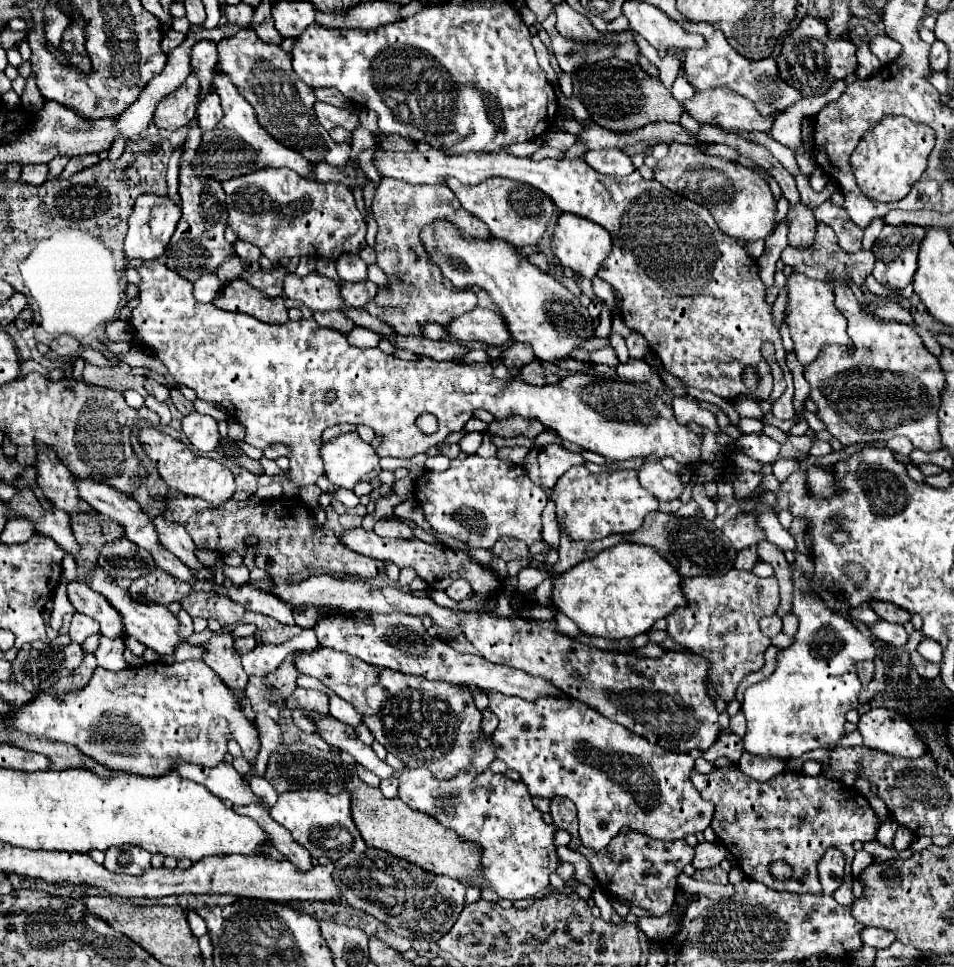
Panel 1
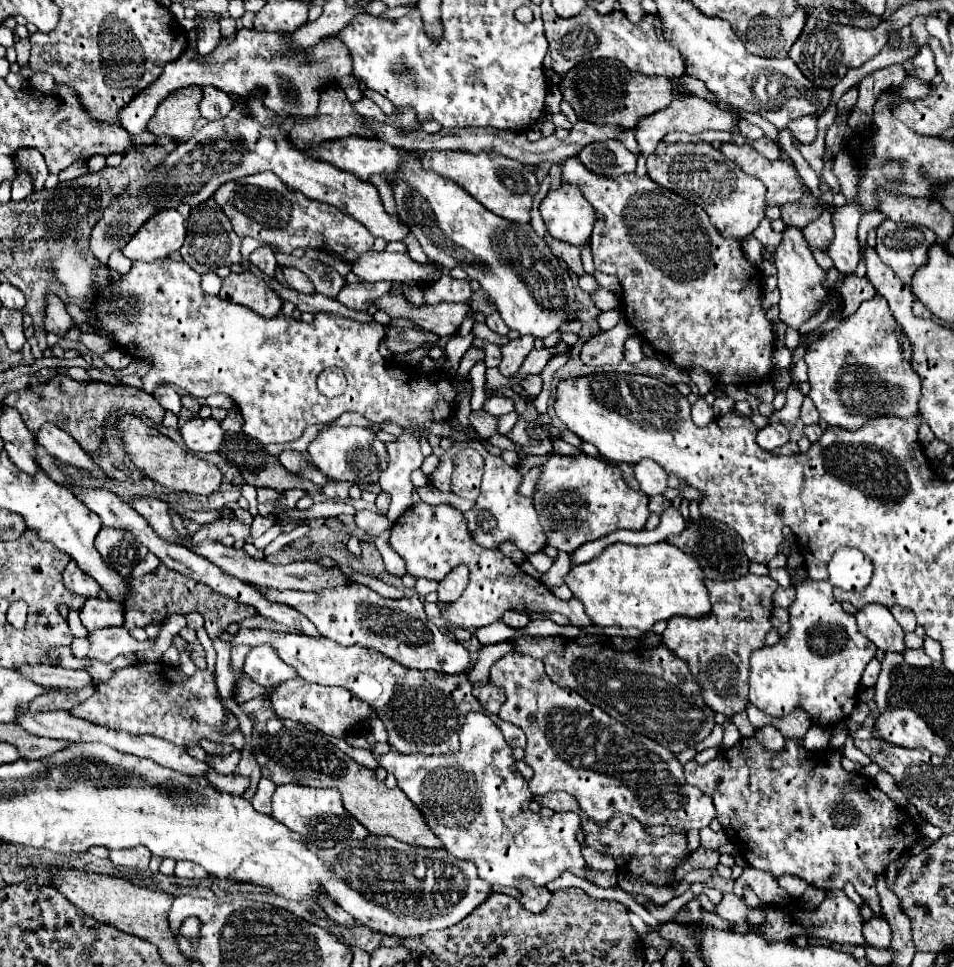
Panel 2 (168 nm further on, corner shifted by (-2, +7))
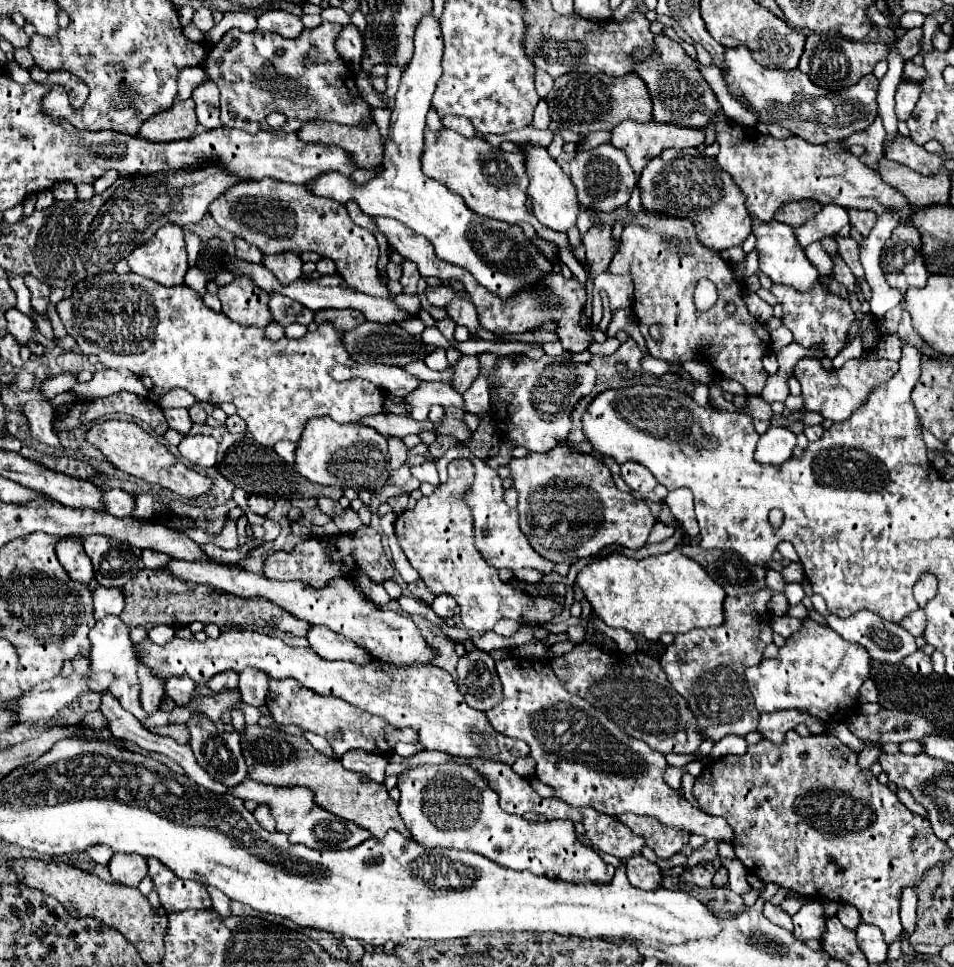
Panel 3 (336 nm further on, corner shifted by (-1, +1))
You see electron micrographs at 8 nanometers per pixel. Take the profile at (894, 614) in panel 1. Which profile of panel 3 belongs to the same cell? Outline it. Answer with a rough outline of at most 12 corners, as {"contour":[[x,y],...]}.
{"contour":[[913,611],[899,625],[913,637],[925,627],[925,613]]}

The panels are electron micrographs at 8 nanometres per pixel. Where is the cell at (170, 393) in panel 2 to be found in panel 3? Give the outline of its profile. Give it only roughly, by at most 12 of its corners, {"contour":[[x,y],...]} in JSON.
{"contour":[[163,409],[171,429],[189,433],[187,409]]}

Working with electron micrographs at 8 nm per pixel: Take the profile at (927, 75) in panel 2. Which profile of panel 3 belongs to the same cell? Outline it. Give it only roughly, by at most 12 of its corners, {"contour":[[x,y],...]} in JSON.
{"contour":[[901,81],[895,95],[895,113],[905,121],[921,95],[921,85]]}

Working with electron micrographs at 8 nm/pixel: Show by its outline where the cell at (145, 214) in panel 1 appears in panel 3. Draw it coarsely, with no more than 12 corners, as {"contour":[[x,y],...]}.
{"contour":[[163,225],[127,257],[133,273],[183,283],[183,229]]}

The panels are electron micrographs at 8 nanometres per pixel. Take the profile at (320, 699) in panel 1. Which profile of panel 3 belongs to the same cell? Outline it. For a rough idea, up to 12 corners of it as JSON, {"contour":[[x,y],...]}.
{"contour":[[295,679],[271,681],[277,723],[325,737],[335,757],[351,749],[387,755],[413,729],[395,729]]}

